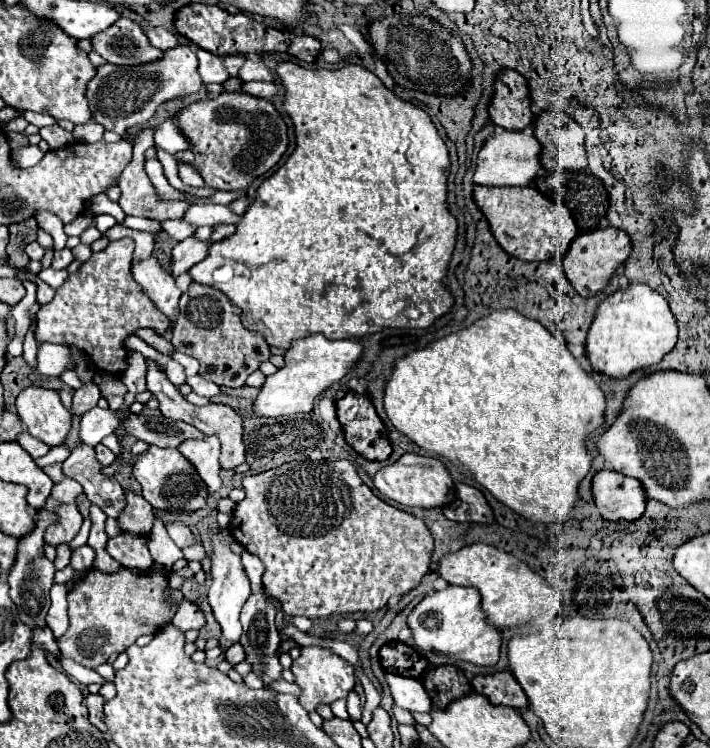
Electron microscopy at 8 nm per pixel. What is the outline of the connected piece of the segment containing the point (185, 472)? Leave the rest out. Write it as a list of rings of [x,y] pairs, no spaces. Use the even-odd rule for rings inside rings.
[[[149,446],[149,450],[137,458],[133,476],[141,484],[141,492],[155,512],[195,512],[207,504],[209,490],[205,490],[205,482],[197,478],[197,470],[193,470],[193,464],[175,448]]]

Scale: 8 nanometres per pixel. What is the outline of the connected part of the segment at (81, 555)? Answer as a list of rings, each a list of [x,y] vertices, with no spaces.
[[[85,544],[85,546],[77,548],[77,550],[73,550],[73,554],[71,554],[71,568],[85,572],[85,570],[91,568],[93,560],[95,560],[95,550],[91,550],[91,546]]]

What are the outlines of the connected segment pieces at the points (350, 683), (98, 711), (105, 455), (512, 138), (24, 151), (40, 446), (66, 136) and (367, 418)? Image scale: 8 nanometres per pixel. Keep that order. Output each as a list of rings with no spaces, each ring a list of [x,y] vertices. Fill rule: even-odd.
[[[319,646],[301,648],[301,656],[293,662],[291,670],[295,674],[295,684],[301,686],[299,702],[309,712],[313,712],[319,704],[331,704],[339,698],[347,698],[347,692],[355,686],[353,666],[327,648],[319,648]]]
[[[89,694],[85,698],[85,704],[89,708],[89,722],[95,728],[99,728],[101,732],[107,732],[107,726],[103,724],[103,702],[105,702],[105,698],[99,694]]]
[[[97,444],[95,452],[97,452],[97,460],[101,462],[101,466],[109,466],[115,460],[115,454],[107,446],[103,446],[103,444]]]
[[[495,128],[495,132],[485,140],[485,144],[477,154],[477,168],[473,174],[473,182],[483,186],[529,186],[537,176],[537,172],[541,170],[539,152],[541,146],[535,140],[531,128],[527,130]]]
[[[21,146],[21,148],[15,148],[15,150],[11,152],[11,158],[13,158],[21,168],[29,168],[29,166],[39,164],[43,156],[45,156],[45,152],[43,152],[39,146]]]
[[[21,432],[19,436],[17,436],[17,442],[25,442],[25,450],[33,456],[33,458],[39,458],[39,456],[45,456],[51,448],[49,446],[45,446],[43,442],[39,442],[37,438],[33,438],[31,434],[27,434],[27,432]]]
[[[53,124],[53,126],[45,126],[39,130],[41,138],[49,144],[51,150],[57,150],[57,148],[65,148],[65,146],[71,146],[75,142],[73,134],[71,132],[65,132],[61,126]]]
[[[347,392],[335,404],[337,418],[345,432],[347,444],[367,460],[385,460],[391,454],[391,448],[377,448],[379,436],[385,430],[381,418],[375,412],[375,406],[369,396]]]

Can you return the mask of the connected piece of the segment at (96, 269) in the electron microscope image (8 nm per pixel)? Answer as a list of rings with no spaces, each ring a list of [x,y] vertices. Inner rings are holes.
[[[129,238],[109,242],[105,250],[93,252],[77,272],[69,274],[65,284],[55,290],[55,298],[37,312],[37,340],[73,344],[91,358],[99,372],[119,374],[127,368],[127,350],[123,340],[129,334],[137,328],[153,328],[157,334],[163,334],[169,320],[145,294],[141,294],[131,276],[133,248],[135,244]]]

